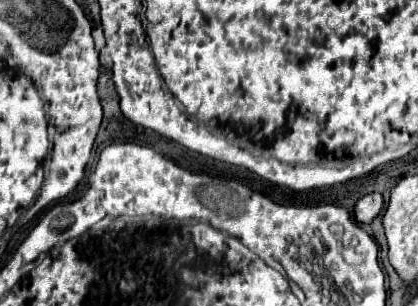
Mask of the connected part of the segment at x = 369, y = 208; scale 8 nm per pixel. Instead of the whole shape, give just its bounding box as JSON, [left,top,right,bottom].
[355,192,385,224]

